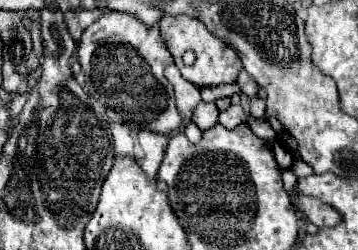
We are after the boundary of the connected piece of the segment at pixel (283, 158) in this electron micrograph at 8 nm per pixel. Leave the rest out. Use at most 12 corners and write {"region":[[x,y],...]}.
{"region":[[283,142],[273,144],[279,168],[291,168],[293,156]]}

